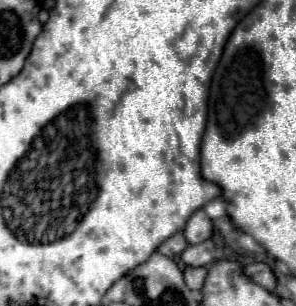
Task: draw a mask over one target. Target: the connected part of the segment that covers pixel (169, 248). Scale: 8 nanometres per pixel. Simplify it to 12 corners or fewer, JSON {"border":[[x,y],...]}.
{"border":[[175,233],[159,245],[157,251],[167,257],[187,247],[183,233]]}

